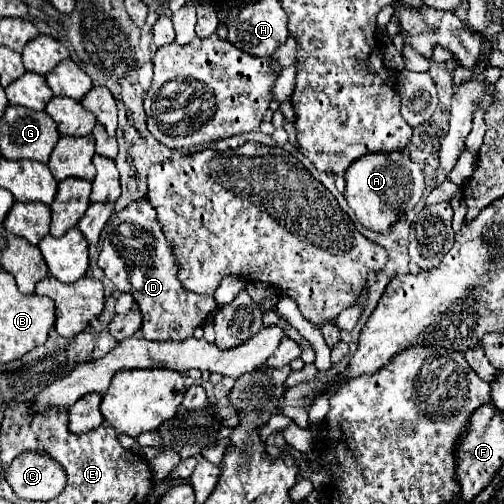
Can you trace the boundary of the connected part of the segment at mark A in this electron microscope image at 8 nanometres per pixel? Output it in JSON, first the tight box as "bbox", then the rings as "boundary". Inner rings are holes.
{"bbox":[346,152,424,232],"boundary":[[[402,152],[362,156],[362,160],[356,160],[346,172],[346,200],[358,222],[374,232],[388,232],[406,210],[412,210],[420,202],[424,188],[420,166]]]}

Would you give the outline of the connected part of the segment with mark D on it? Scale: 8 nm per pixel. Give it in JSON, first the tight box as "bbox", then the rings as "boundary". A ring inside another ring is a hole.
{"bbox":[98,200,216,340],"boundary":[[[148,200],[130,202],[106,222],[98,266],[120,292],[132,294],[142,312],[142,336],[146,340],[186,340],[216,308],[212,296],[192,294],[178,284],[178,264],[162,236],[156,212]]]}

